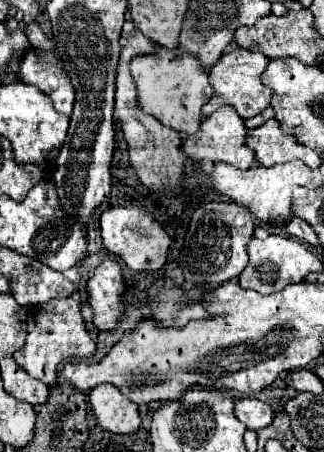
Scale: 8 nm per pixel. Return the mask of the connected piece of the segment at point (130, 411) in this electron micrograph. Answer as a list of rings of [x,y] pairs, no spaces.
[[[100,384],[90,394],[92,412],[104,430],[114,434],[132,434],[140,426],[138,406],[130,402],[116,386]]]

